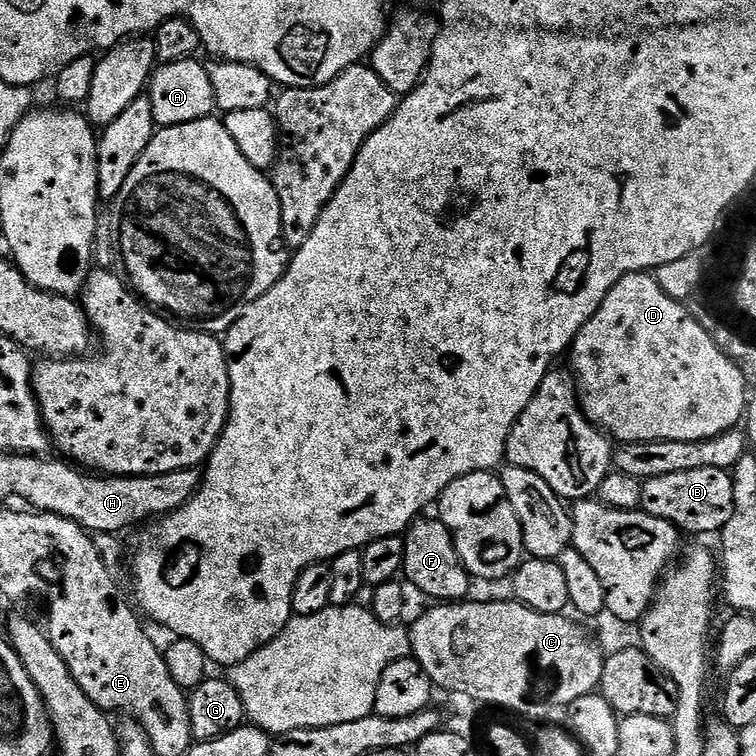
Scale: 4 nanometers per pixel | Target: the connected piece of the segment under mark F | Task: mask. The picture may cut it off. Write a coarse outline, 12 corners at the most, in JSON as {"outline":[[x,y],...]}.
{"outline":[[439,518],[404,536],[403,579],[432,602],[463,601],[470,577]]}

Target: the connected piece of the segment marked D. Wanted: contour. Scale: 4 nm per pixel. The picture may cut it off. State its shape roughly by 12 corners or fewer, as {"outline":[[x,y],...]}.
{"outline":[[652,272],[570,349],[589,422],[621,445],[745,419],[748,381]]}

